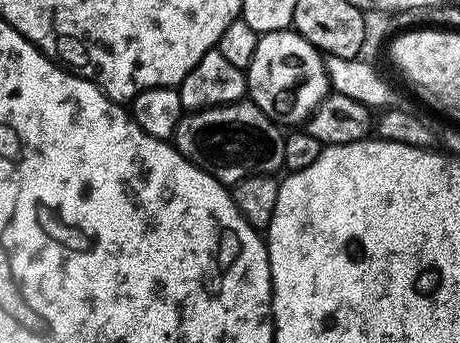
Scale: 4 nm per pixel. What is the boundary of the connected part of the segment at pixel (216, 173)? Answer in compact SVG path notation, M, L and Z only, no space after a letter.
M242 98L233 104L213 104L209 108L186 111L175 126L171 140L177 151L182 152L192 164L197 164L204 172L211 173L220 184L232 186L243 178L260 172L280 173L285 168L285 137L286 133L278 121L267 115L259 105Z

